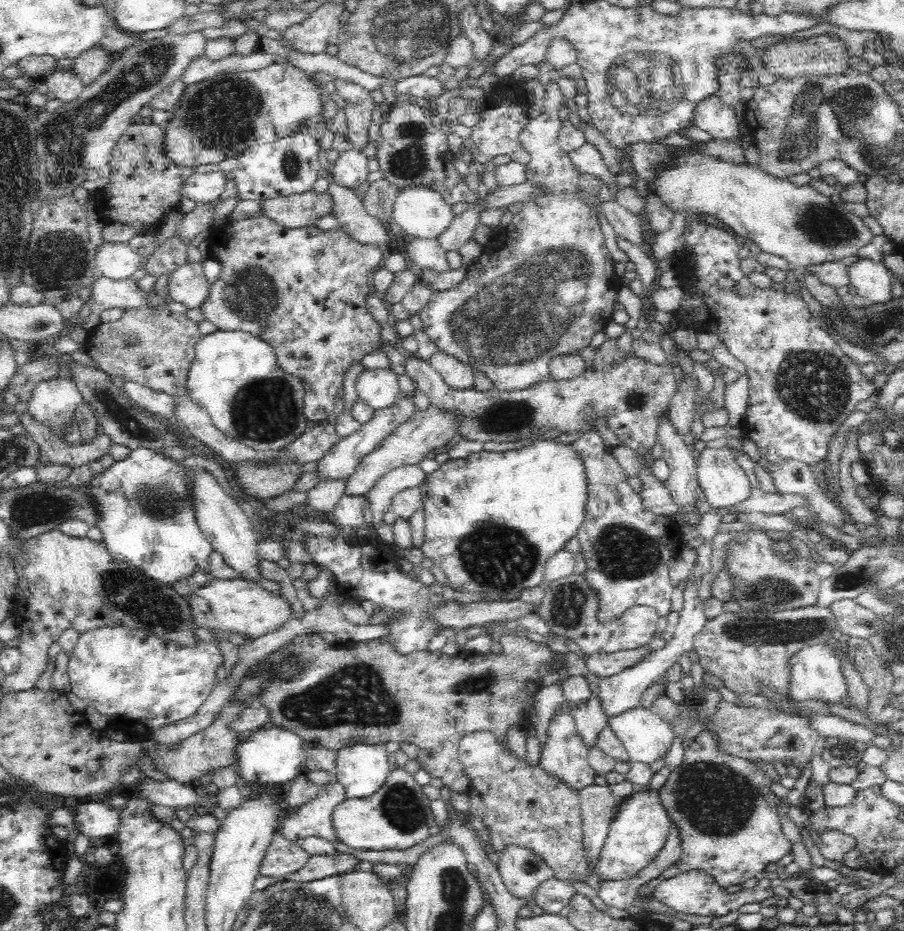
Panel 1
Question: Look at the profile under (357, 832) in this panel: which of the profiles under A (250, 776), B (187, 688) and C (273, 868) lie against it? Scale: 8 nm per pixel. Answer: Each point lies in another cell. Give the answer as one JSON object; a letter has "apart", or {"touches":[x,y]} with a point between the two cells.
{"A":"apart","B":"apart","C":"apart"}

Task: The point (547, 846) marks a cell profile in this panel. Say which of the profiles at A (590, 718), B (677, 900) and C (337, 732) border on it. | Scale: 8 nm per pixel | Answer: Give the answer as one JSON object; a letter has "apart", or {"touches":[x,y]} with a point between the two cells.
{"A":"apart","B":"apart","C":{"touches":[459,756]}}

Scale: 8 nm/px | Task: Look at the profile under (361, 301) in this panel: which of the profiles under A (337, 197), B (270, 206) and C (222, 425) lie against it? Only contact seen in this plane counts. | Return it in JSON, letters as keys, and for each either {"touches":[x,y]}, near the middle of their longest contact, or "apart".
{"A":{"touches":[361,242]},"B":{"touches":[283,226]},"C":{"touches":[276,363]}}

